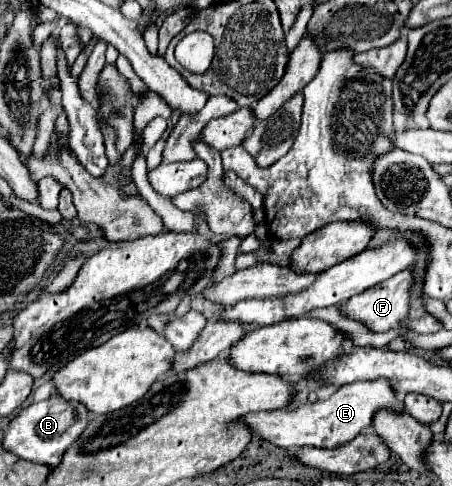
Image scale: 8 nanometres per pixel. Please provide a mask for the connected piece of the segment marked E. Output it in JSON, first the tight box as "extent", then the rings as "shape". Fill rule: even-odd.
{"extent":[238,380,402,450],"shape":[[[372,380],[372,382],[350,382],[340,386],[328,400],[316,400],[312,404],[304,404],[296,410],[272,410],[272,412],[254,412],[246,414],[238,422],[242,422],[252,434],[260,434],[260,438],[286,448],[294,450],[298,446],[340,446],[342,442],[350,442],[350,438],[358,436],[364,428],[372,424],[374,412],[386,408],[394,412],[402,412],[402,402],[398,402],[394,390],[390,390],[390,382]]]}

